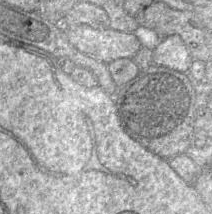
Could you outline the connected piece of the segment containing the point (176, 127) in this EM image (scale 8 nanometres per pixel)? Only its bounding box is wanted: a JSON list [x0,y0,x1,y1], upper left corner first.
[114,64,195,160]

